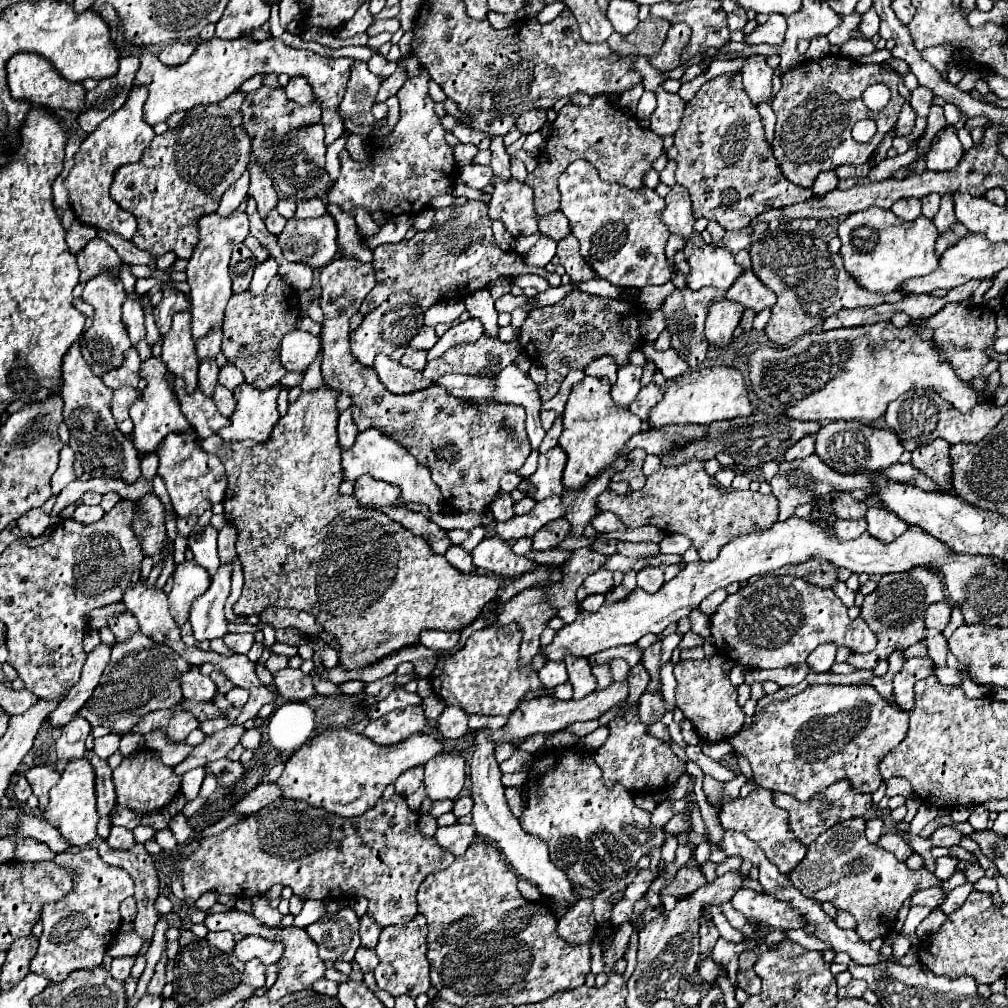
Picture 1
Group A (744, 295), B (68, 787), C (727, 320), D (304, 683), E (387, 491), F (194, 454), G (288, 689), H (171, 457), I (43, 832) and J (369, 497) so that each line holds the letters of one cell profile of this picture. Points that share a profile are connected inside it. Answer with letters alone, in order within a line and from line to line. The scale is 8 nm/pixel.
A
B
C
D G
E J
F H
I

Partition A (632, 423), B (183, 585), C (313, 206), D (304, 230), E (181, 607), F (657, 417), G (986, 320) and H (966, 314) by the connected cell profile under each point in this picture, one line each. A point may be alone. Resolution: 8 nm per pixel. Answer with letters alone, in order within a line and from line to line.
A
B E
C
D
F
G H

